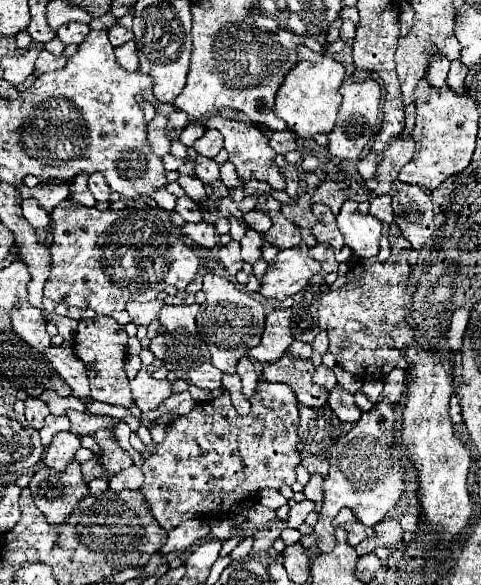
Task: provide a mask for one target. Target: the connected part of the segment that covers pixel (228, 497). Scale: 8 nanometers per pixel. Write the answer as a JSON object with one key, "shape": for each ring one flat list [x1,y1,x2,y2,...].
{"shape":[[260,379,256,393,250,397,250,403,252,403,250,415,240,417,234,411,234,405,230,403,228,391,224,391,222,395,214,397,210,403,198,403,188,415,176,417,174,423,166,427,164,441,158,443,152,455,142,463,144,483,140,487,160,527,170,531,188,519,200,519,208,515,210,519,224,517,234,509,236,503,254,501,260,489,264,487,280,489,282,485,292,485,296,481,294,469,300,463,300,457,296,451,298,401,294,391,286,385,274,385]]}

